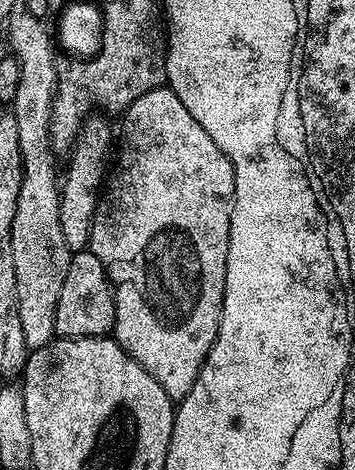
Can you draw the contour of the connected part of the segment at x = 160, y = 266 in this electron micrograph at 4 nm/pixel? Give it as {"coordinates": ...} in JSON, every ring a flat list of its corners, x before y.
{"coordinates":[[169,86,149,90,149,94,141,94,133,103,128,104,122,113,123,133,118,133,117,140,123,145,119,148,119,165,115,168,115,177,110,177,101,199,95,206,95,217,91,220,91,239,89,251,97,258,101,258,101,266,105,266,107,277,111,279,115,287,115,326,113,338,126,350,129,358,133,358,169,394,172,402,178,402,186,398,189,390,193,390,193,382,199,377,199,367,205,362,205,358,211,353,213,342,219,336,219,323,223,317,223,295,225,294,225,274,227,273,227,259,229,258,229,230,231,229,231,202,235,199,235,171,231,160,201,130,201,122,185,110,181,98]]}

